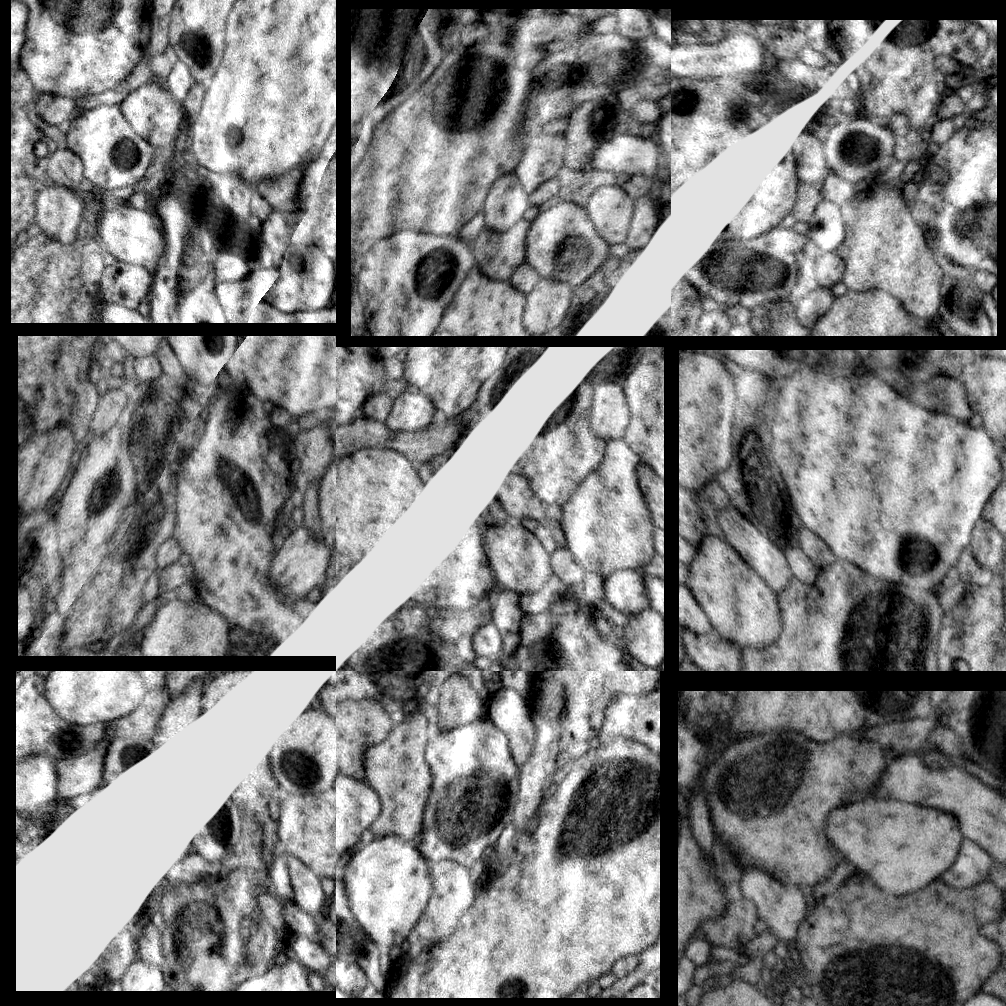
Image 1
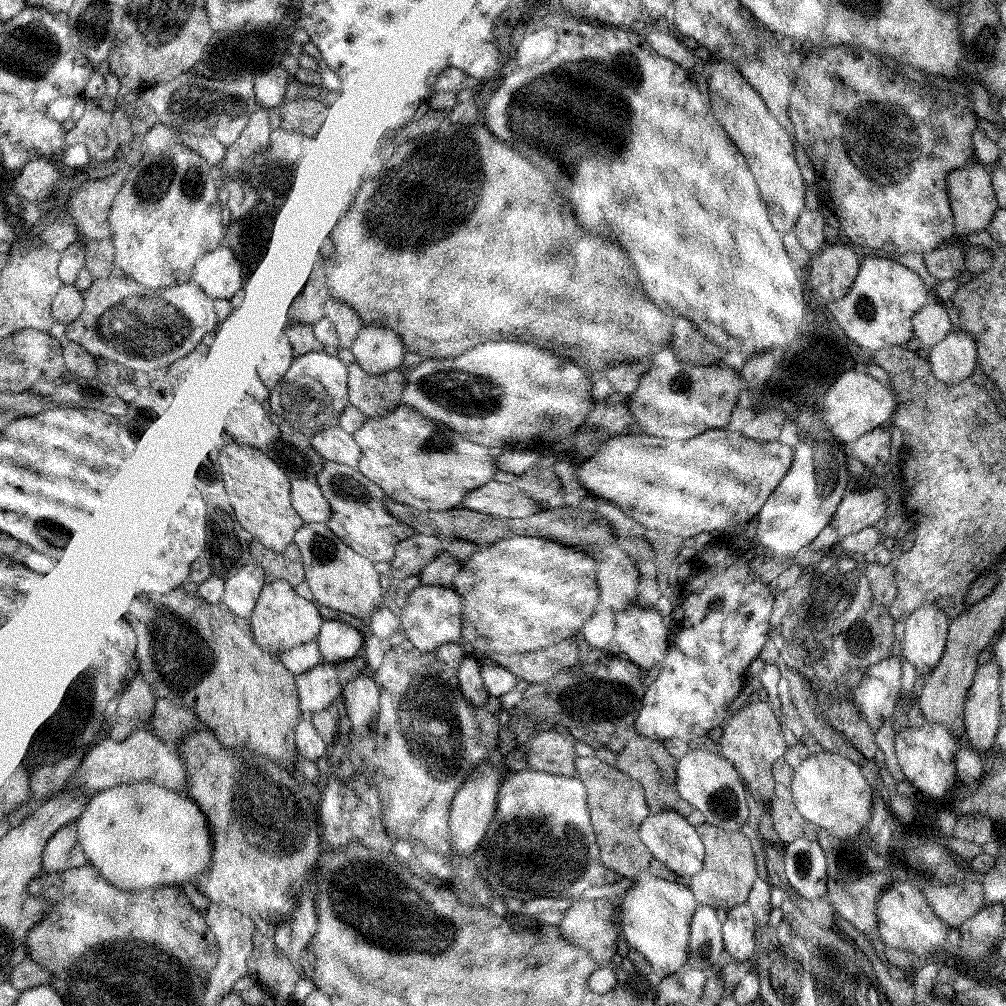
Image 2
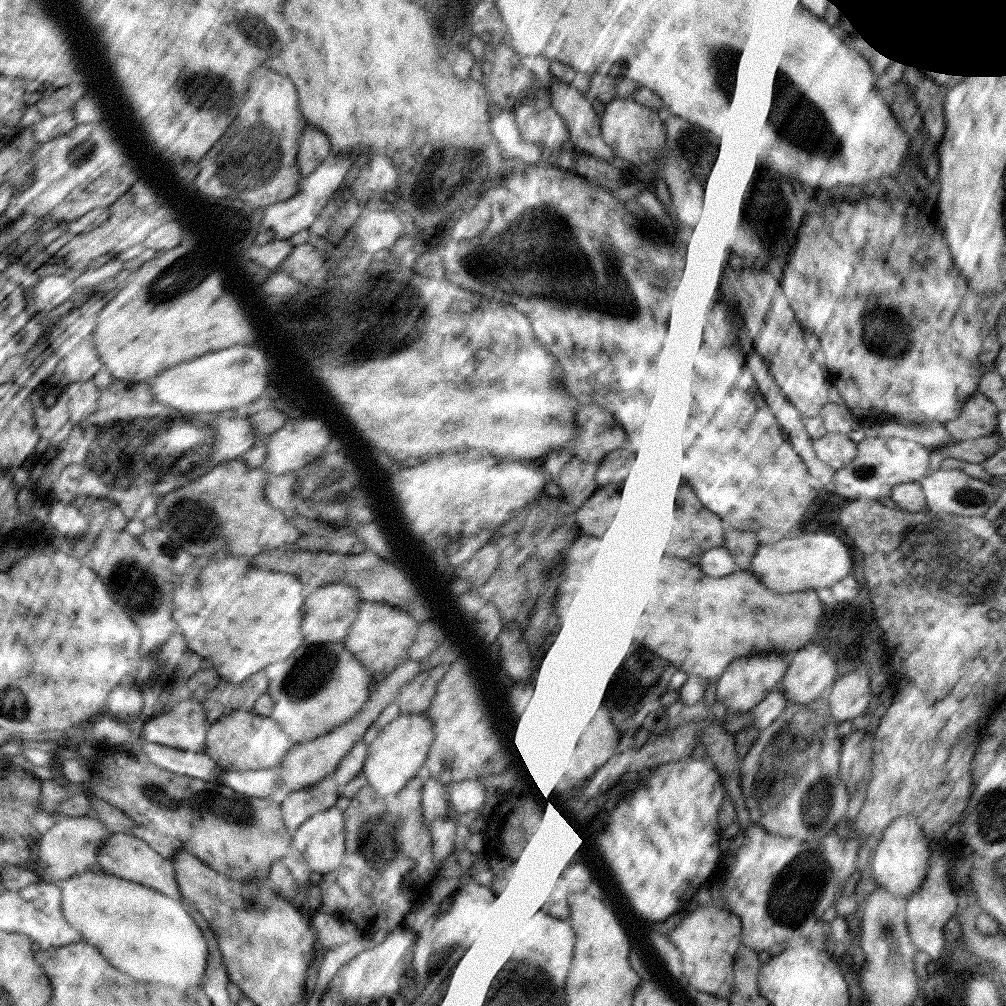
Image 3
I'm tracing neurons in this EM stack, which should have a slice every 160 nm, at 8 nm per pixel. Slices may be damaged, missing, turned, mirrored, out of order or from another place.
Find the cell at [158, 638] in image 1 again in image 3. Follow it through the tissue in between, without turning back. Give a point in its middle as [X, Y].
[709, 939]

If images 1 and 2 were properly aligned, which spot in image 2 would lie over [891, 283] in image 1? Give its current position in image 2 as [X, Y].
[5, 322]

